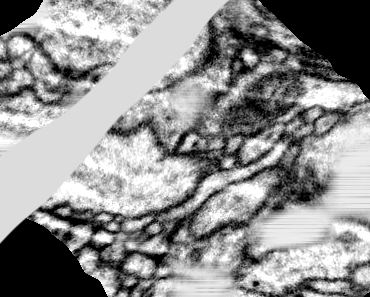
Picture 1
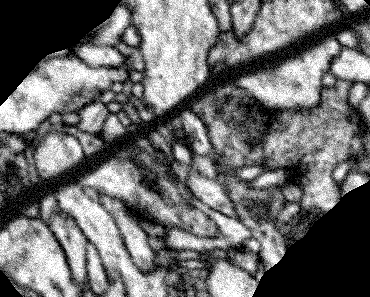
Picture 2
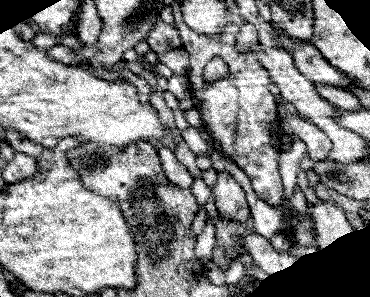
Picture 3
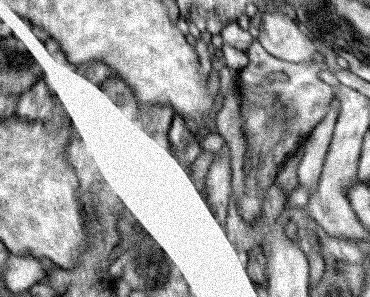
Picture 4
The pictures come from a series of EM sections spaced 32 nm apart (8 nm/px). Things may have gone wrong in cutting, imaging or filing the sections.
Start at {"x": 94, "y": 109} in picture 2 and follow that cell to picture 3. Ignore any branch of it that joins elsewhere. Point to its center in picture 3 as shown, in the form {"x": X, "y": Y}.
{"x": 163, "y": 38}

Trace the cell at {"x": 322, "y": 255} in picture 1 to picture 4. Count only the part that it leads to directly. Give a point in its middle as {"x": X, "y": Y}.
{"x": 333, "y": 212}

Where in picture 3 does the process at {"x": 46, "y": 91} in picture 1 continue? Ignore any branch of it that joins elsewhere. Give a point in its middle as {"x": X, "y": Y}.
{"x": 53, "y": 233}

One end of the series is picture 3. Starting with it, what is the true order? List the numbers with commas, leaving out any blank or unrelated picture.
3, 2, 4, 1

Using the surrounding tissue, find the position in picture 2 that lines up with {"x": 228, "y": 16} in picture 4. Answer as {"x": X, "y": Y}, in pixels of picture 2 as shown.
{"x": 80, "y": 100}

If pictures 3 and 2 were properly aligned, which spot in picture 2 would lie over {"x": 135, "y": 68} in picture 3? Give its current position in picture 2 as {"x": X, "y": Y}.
{"x": 130, "y": 95}

